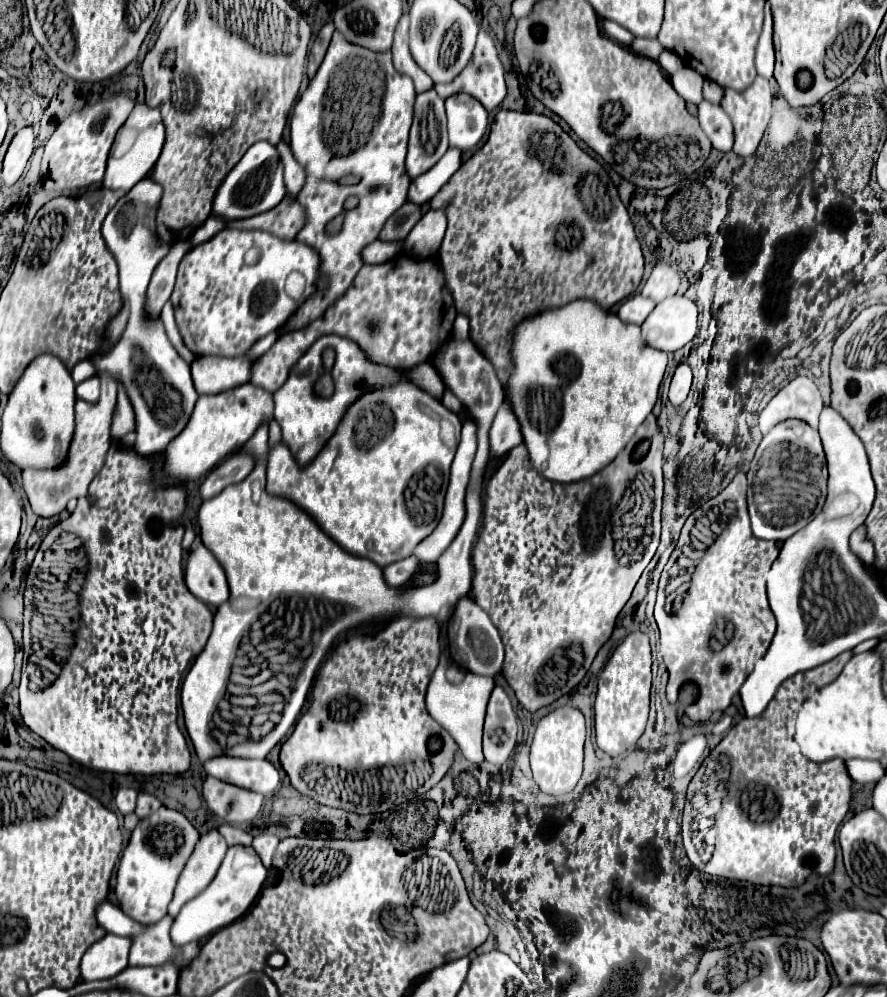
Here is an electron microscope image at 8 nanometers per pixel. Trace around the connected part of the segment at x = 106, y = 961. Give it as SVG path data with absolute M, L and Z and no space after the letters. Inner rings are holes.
M104 935L82 957L82 979L98 981L118 975L128 965L128 951L132 947L130 937Z

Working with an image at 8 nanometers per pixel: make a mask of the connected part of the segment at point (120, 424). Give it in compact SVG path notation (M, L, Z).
M118 387L118 409L112 421L112 437L114 439L122 439L128 431L134 429L134 413L132 413L132 405L124 393L124 387Z

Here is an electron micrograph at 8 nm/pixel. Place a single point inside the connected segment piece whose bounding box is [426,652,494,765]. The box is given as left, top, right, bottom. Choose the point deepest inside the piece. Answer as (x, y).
(456, 698)

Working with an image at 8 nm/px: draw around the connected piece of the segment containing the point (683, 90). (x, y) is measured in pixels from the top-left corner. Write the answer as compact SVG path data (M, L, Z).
M690 67L680 69L678 73L674 73L670 77L670 83L688 103L696 103L698 105L702 101L704 77L700 77L700 73L696 73L694 69L690 69Z

